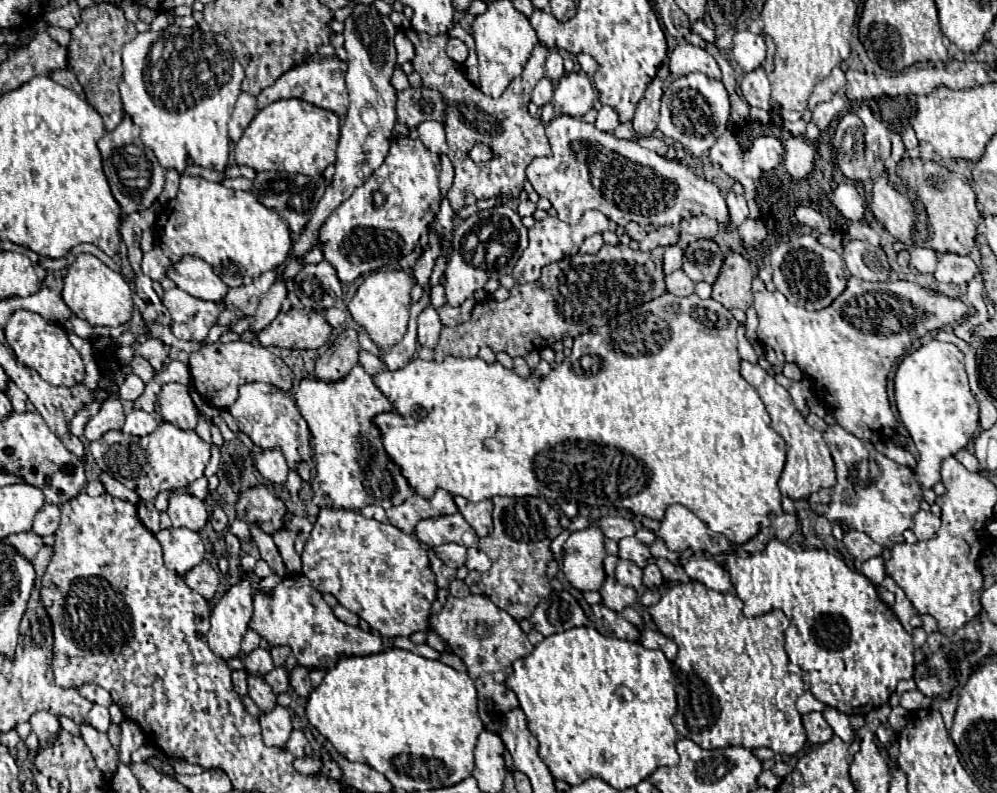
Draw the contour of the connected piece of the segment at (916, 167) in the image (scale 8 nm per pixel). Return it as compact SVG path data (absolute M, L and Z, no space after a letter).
M903 159L897 163L893 171L885 171L875 183L873 183L873 197L869 203L873 215L883 223L883 227L901 243L909 247L929 247L937 253L957 253L957 255L969 255L975 247L975 235L977 224L981 215L977 210L976 195L971 185L961 179L959 175L951 173L943 165L935 161L923 161L923 159Z

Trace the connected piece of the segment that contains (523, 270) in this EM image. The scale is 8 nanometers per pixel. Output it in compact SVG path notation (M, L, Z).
M587 211L585 213L585 219L581 219L579 225L571 227L563 221L559 221L557 217L551 217L547 215L543 221L537 221L531 229L529 229L529 247L523 251L521 259L517 261L517 265L513 267L513 279L517 283L533 283L539 279L541 275L541 269L543 265L549 265L553 261L561 261L563 257L569 257L569 255L575 255L583 243L583 239L587 235L593 235L593 233L605 233L611 229L611 219L607 219L603 213L599 211Z

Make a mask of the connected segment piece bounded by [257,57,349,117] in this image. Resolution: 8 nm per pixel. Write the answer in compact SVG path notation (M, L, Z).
M325 57L325 59L307 59L305 63L301 63L301 65L293 67L291 71L283 73L273 85L263 89L257 95L257 107L263 109L263 107L267 107L273 101L295 97L295 99L309 101L309 103L313 103L317 107L331 109L333 113L343 117L345 111L347 111L347 101L349 101L347 87L345 87L345 71L347 71L347 63L337 59L337 57L333 57L333 59L331 57Z

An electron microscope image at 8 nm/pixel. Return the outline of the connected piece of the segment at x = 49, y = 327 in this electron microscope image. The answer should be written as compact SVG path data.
M19 309L7 321L5 337L7 337L9 345L13 347L17 359L21 363L25 363L27 367L35 369L47 383L73 387L73 385L77 385L77 383L81 383L85 379L85 367L83 367L81 355L69 343L67 333L65 333L65 329L61 325L45 321L41 315L31 313L27 309Z

